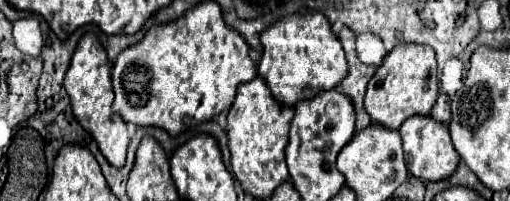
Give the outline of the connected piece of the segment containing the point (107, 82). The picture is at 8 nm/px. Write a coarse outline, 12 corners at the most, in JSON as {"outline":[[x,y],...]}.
{"outline":[[85,34],[65,74],[75,120],[121,168],[127,124],[113,112],[109,58]]}

